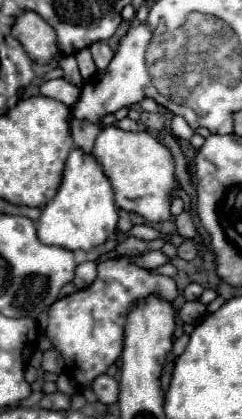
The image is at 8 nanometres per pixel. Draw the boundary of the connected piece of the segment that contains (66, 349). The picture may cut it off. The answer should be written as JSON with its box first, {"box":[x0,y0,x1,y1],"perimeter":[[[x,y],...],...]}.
{"box":[47,258,177,386],"perimeter":[[[117,258],[117,260],[105,260],[99,262],[99,274],[97,280],[85,288],[85,290],[77,290],[65,298],[59,298],[51,308],[49,308],[49,326],[47,326],[47,338],[51,340],[51,344],[59,350],[59,354],[63,356],[63,360],[73,360],[69,374],[71,378],[79,384],[79,386],[87,386],[91,384],[99,374],[105,374],[107,368],[121,356],[123,350],[123,322],[125,322],[125,312],[127,306],[139,298],[145,298],[151,292],[161,294],[167,300],[175,300],[177,296],[177,286],[173,282],[173,278],[169,276],[153,276],[147,270],[129,264],[127,258]]]}

